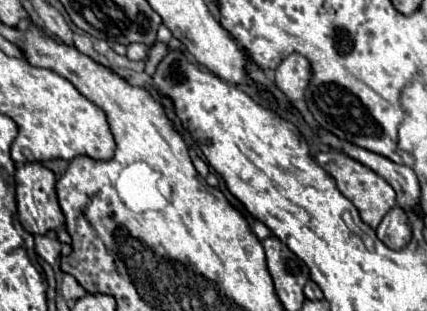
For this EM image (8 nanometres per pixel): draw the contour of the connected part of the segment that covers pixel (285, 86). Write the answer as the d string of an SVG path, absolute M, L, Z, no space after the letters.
M301 54L287 56L275 70L275 88L289 102L299 102L309 84L309 62Z

